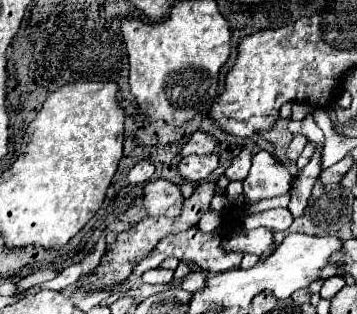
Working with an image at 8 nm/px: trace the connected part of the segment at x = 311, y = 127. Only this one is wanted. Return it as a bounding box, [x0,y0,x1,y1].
[288,113,323,145]

